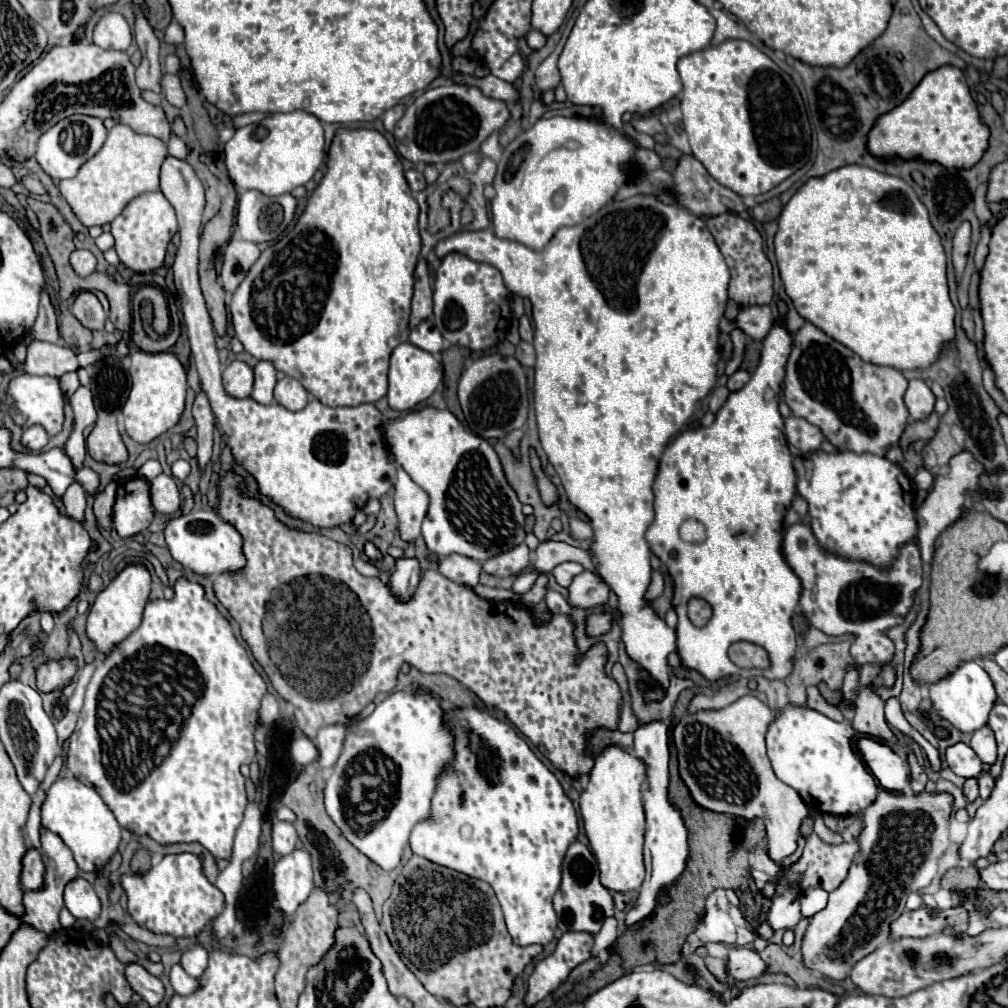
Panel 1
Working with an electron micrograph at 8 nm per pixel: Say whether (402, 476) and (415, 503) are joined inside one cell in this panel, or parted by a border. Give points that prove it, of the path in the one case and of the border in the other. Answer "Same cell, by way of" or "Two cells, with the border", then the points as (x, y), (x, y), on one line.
Same cell, by way of (406, 491)

